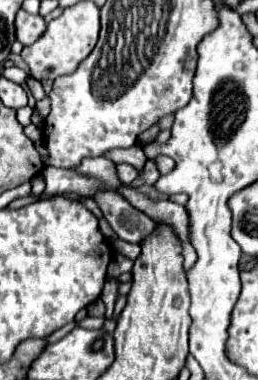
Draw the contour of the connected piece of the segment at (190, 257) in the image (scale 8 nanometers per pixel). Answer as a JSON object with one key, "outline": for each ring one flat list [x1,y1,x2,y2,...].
{"outline":[[180,241,182,245,182,255,184,257,184,268,192,269,198,261,198,255,196,255,196,249,189,243,185,241]]}

